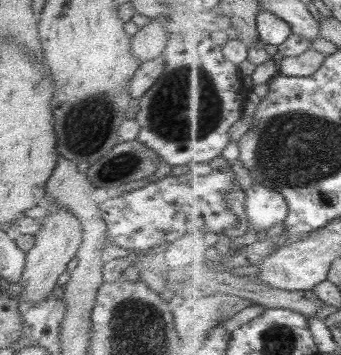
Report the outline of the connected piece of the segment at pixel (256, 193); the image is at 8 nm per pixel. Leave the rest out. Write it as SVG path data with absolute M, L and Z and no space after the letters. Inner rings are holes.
M257 182L251 185L251 188L246 190L246 211L249 222L248 231L258 234L285 222L288 217L290 206L285 200L285 196L281 196L279 192L259 186Z

